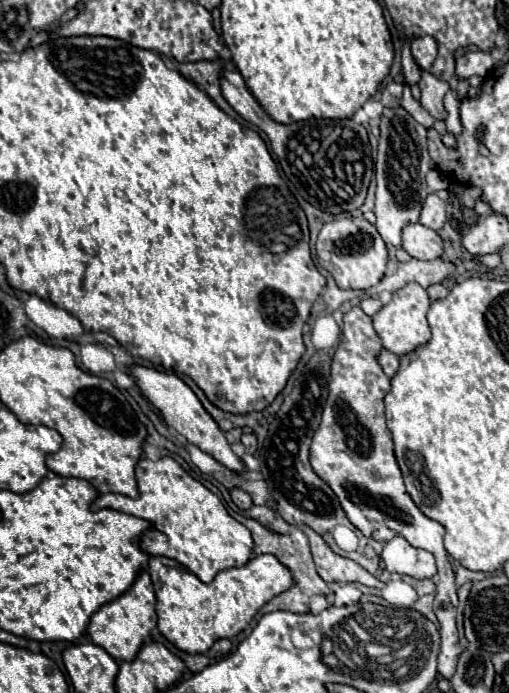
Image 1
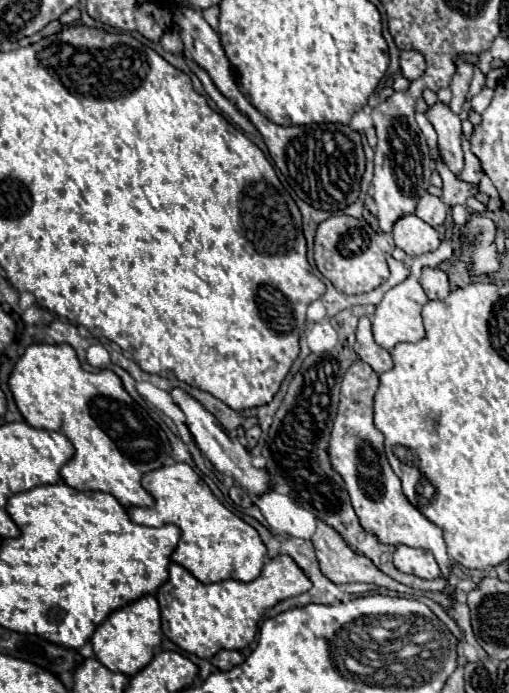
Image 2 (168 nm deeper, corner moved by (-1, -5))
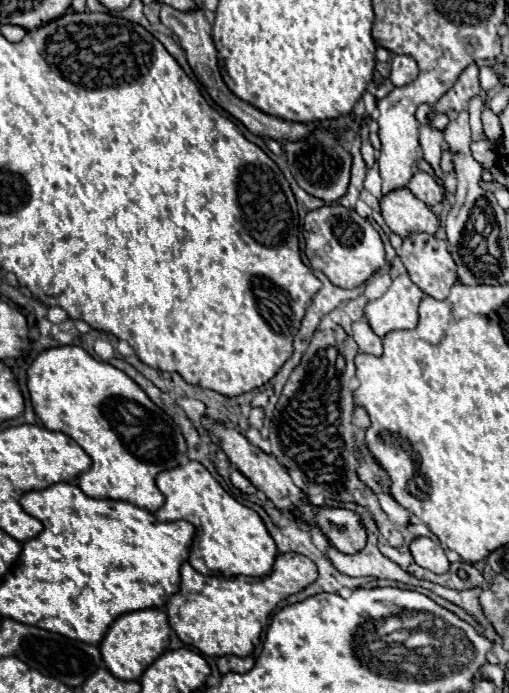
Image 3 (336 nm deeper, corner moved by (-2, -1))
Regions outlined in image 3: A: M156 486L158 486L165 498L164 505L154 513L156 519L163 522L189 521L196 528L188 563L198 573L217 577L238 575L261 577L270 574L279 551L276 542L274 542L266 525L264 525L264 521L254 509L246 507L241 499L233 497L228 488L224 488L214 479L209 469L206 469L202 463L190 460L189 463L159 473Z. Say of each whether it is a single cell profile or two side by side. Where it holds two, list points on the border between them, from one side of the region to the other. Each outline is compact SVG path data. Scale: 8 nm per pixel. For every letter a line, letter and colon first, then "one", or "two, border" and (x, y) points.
A: one

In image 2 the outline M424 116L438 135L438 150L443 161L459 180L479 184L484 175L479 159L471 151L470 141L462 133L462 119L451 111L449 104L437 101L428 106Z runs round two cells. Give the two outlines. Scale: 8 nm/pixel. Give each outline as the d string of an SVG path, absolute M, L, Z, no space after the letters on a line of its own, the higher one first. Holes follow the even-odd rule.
M437 101L428 106L424 116L430 121L438 135L438 150L449 170L459 173L464 169L461 145L462 119L451 111L449 104Z
M461 133L460 139L462 151L464 152L464 169L463 171L456 173L456 177L459 180L467 182L468 184L477 185L484 175L483 168L480 164L481 161L479 161L479 159L477 159L475 154L471 151L470 141L468 141L464 133Z

